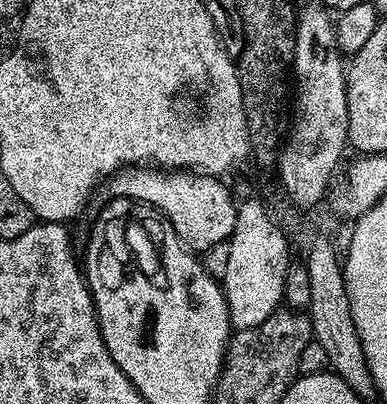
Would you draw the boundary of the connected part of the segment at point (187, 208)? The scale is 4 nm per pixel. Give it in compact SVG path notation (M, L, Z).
M127 168L110 179L111 194L152 202L167 217L166 225L174 230L184 246L206 252L215 244L228 241L234 232L237 202L231 199L226 181L198 172L168 172L162 168Z

